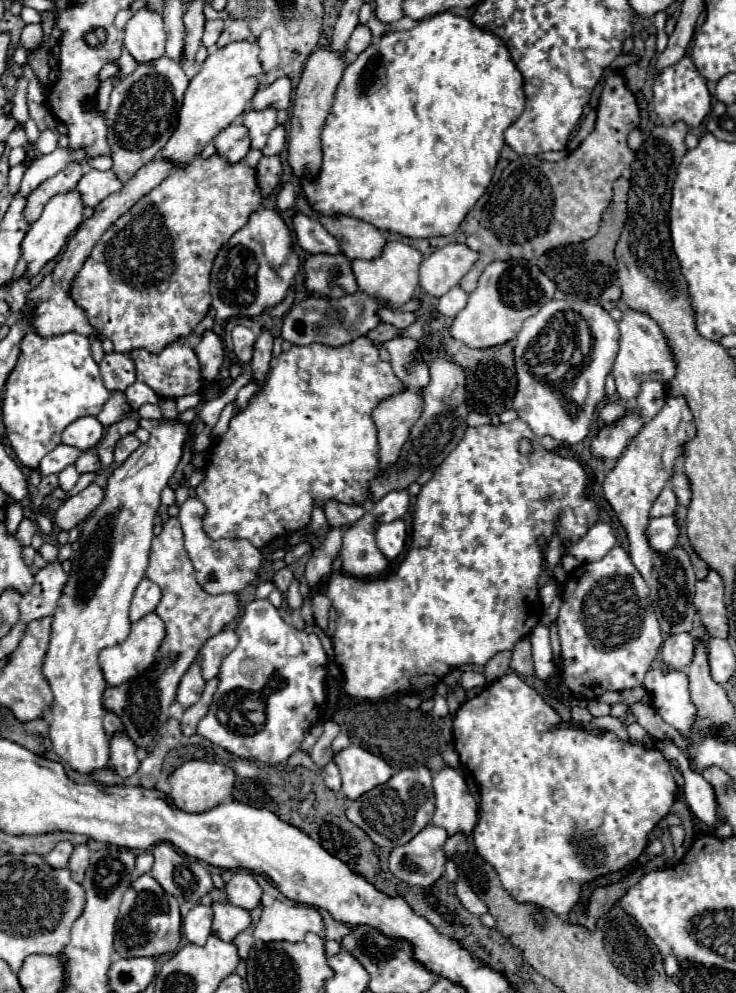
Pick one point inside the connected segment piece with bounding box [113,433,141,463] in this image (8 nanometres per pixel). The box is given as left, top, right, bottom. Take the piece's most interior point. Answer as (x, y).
(126, 445)

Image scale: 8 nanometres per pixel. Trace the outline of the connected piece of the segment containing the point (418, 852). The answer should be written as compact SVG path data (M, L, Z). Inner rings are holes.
M427 825L409 843L389 853L389 871L407 885L431 887L445 873L445 841L447 835L441 827Z

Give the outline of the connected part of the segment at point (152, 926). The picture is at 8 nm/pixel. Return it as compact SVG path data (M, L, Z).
M141 875L135 879L123 895L119 919L117 919L117 933L115 933L115 951L119 957L161 957L173 955L181 941L181 915L179 915L179 901L173 895L167 895L161 885L149 875Z

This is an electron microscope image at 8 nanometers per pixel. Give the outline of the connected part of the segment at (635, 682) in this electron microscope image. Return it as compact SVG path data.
M615 545L603 559L583 563L567 575L557 625L561 639L561 691L581 695L581 699L587 701L597 699L607 691L643 687L645 673L651 669L653 659L663 643L661 629L649 599L649 587L621 545Z

